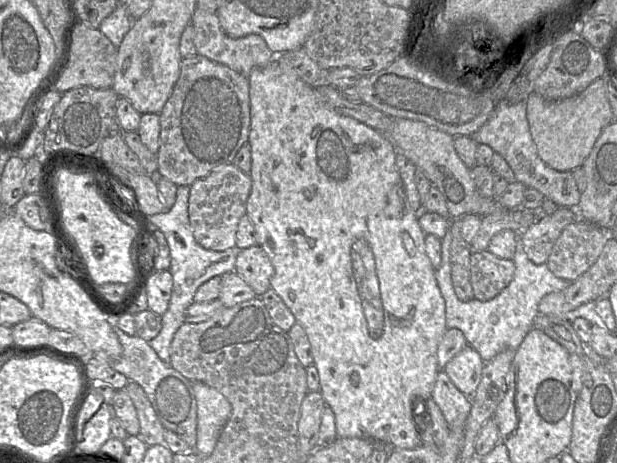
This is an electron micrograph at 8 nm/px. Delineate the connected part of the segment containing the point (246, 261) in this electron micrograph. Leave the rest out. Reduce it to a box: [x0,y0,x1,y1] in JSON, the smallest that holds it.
[234,245,274,297]

